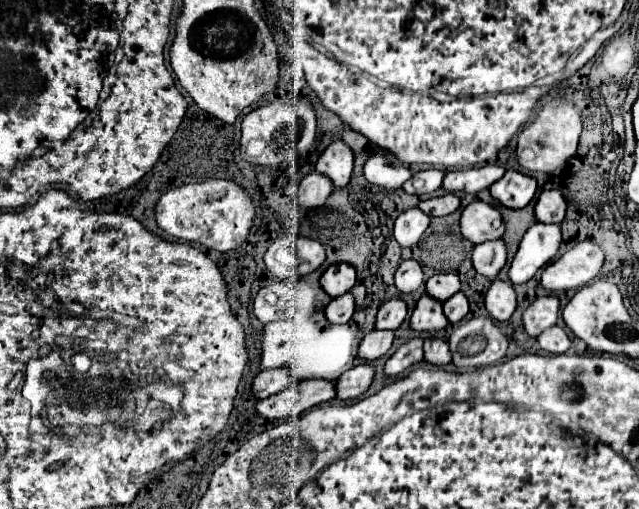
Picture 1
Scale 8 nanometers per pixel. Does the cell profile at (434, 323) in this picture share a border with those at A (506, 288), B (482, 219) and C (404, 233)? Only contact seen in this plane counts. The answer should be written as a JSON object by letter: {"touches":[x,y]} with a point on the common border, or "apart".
{"A":"apart","B":"apart","C":"apart"}

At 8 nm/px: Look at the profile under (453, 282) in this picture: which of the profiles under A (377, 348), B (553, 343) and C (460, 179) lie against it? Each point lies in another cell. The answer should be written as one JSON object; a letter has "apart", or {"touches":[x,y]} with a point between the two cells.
{"A":"apart","B":"apart","C":"apart"}

